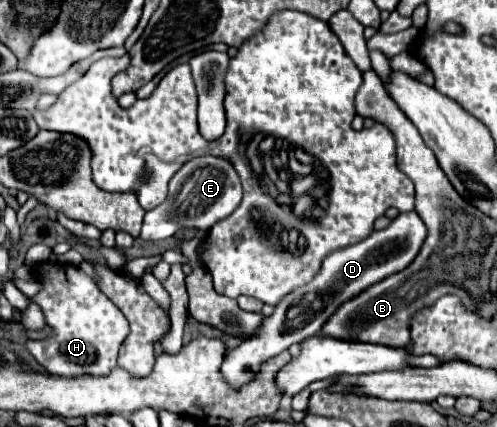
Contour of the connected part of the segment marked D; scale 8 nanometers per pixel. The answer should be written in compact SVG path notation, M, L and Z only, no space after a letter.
M404 212L404 214L398 214L388 228L384 230L378 230L378 232L372 232L366 240L354 244L354 246L348 246L348 248L342 248L342 250L334 250L330 252L324 260L322 260L322 266L318 270L318 274L306 284L306 286L300 286L298 290L292 290L290 294L286 294L282 298L282 302L276 304L272 316L266 316L260 324L260 328L256 330L256 334L248 340L244 340L238 348L230 350L230 354L226 356L224 360L224 366L222 366L222 374L226 378L226 382L232 382L232 386L242 386L246 382L250 382L250 378L254 378L254 374L258 372L258 366L266 360L266 358L272 358L274 354L280 354L282 350L288 350L292 344L298 344L302 342L304 338L308 336L314 336L322 330L324 322L344 304L348 302L350 298L362 294L366 288L370 288L372 284L396 274L396 272L402 272L406 266L412 264L412 260L418 256L420 248L422 248L422 242L426 238L426 226L420 222L418 214L416 212Z

